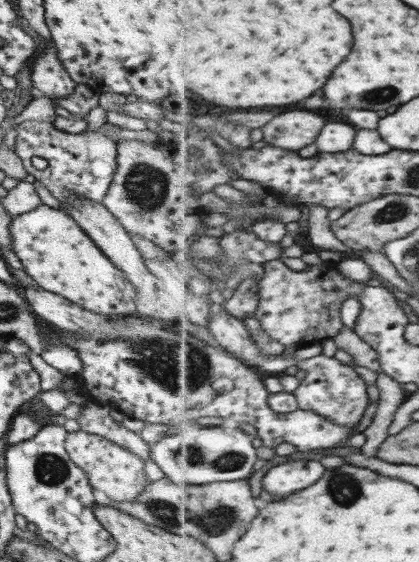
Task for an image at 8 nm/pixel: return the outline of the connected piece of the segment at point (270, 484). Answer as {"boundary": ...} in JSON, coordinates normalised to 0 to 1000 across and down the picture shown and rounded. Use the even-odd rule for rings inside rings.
{"boundary":[[[695,817],[647,831],[625,849],[623,859],[628,870],[647,881],[690,883],[757,861],[778,835],[766,819]]]}

